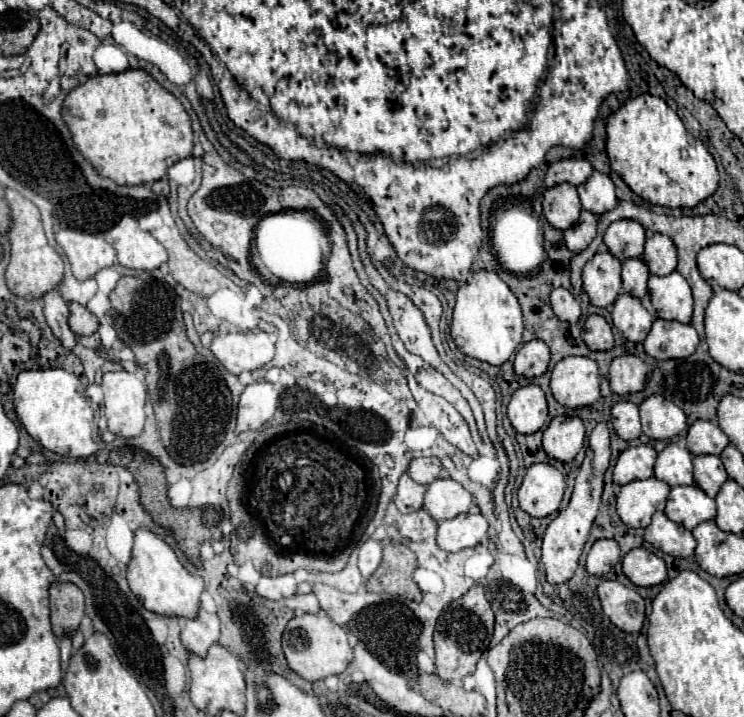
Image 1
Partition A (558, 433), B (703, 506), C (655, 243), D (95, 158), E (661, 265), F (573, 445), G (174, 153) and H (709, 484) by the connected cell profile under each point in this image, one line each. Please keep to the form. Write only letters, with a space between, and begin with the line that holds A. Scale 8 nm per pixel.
A F
B
C E
D G
H

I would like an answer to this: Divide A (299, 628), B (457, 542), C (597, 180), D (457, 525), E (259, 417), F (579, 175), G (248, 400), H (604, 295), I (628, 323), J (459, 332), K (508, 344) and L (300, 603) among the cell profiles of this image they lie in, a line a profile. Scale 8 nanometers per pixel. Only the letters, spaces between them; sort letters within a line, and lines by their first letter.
A
B D
C
E G
F
H
I
J K
L

